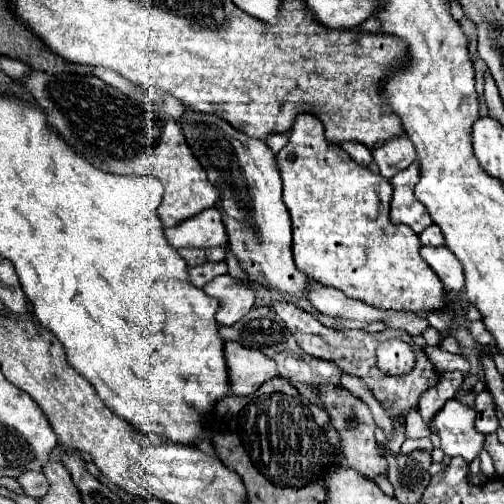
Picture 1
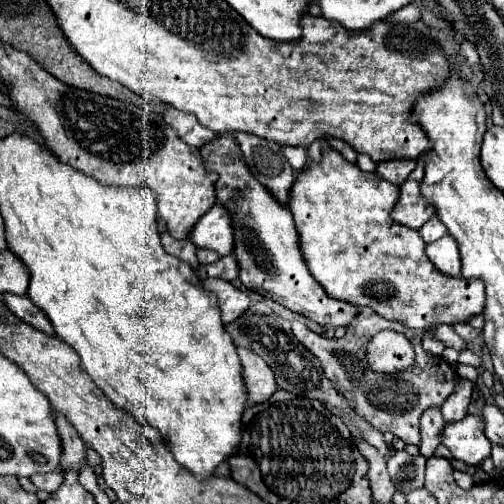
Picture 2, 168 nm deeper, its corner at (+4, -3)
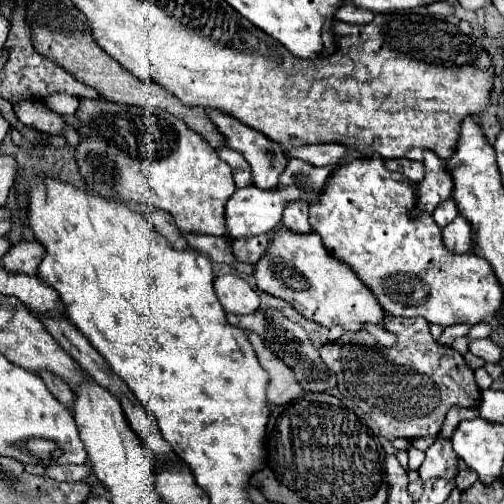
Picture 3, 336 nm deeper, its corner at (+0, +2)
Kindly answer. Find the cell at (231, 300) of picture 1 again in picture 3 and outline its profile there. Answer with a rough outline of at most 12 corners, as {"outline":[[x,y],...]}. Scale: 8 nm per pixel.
{"outline":[[218,276],[214,290],[228,314],[252,314],[258,294],[238,276]]}

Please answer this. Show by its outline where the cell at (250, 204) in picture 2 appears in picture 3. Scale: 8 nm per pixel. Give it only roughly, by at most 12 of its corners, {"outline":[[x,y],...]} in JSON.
{"outline":[[272,230],[260,290],[326,328],[368,330],[384,312],[316,232]]}

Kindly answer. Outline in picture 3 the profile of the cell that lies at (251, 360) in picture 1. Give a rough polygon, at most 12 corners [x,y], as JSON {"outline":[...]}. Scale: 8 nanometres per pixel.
{"outline":[[248,336],[268,372],[268,402],[288,404],[304,394],[296,376],[260,342]]}

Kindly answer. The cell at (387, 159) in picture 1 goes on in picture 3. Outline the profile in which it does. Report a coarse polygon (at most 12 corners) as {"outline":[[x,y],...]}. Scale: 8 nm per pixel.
{"outline":[[408,158],[386,160],[390,172],[398,172],[412,182],[424,176],[422,162]]}

